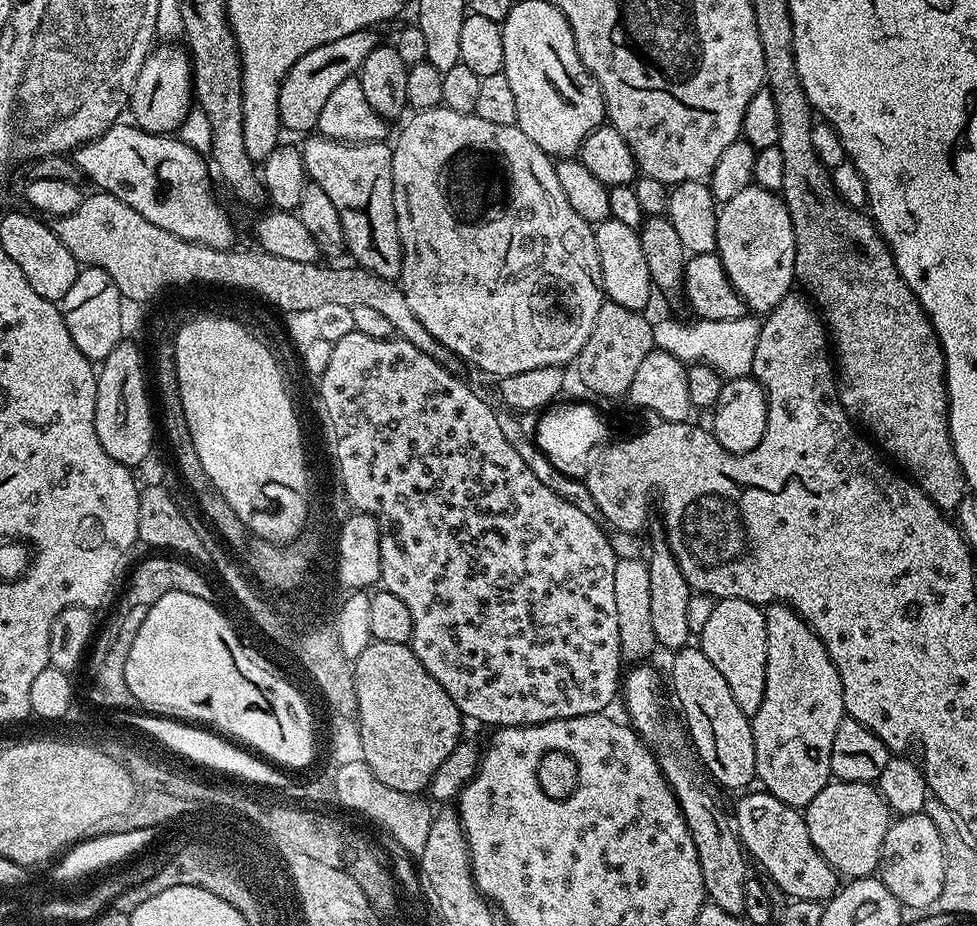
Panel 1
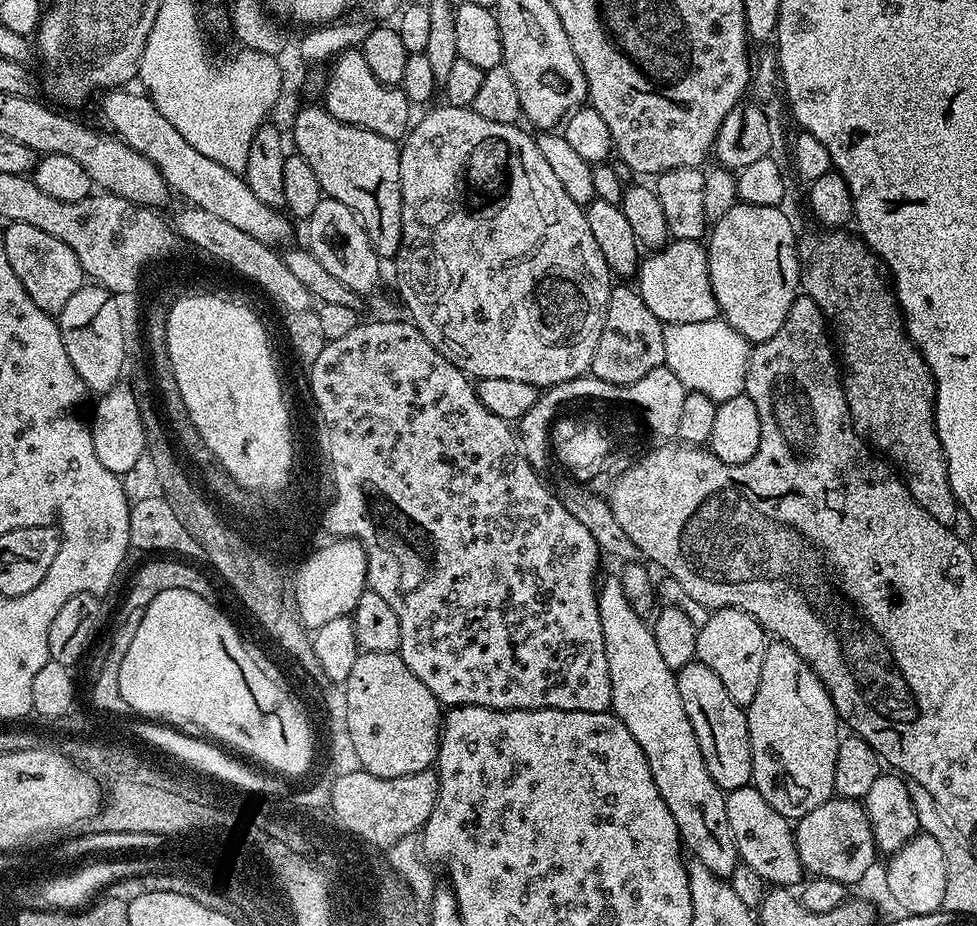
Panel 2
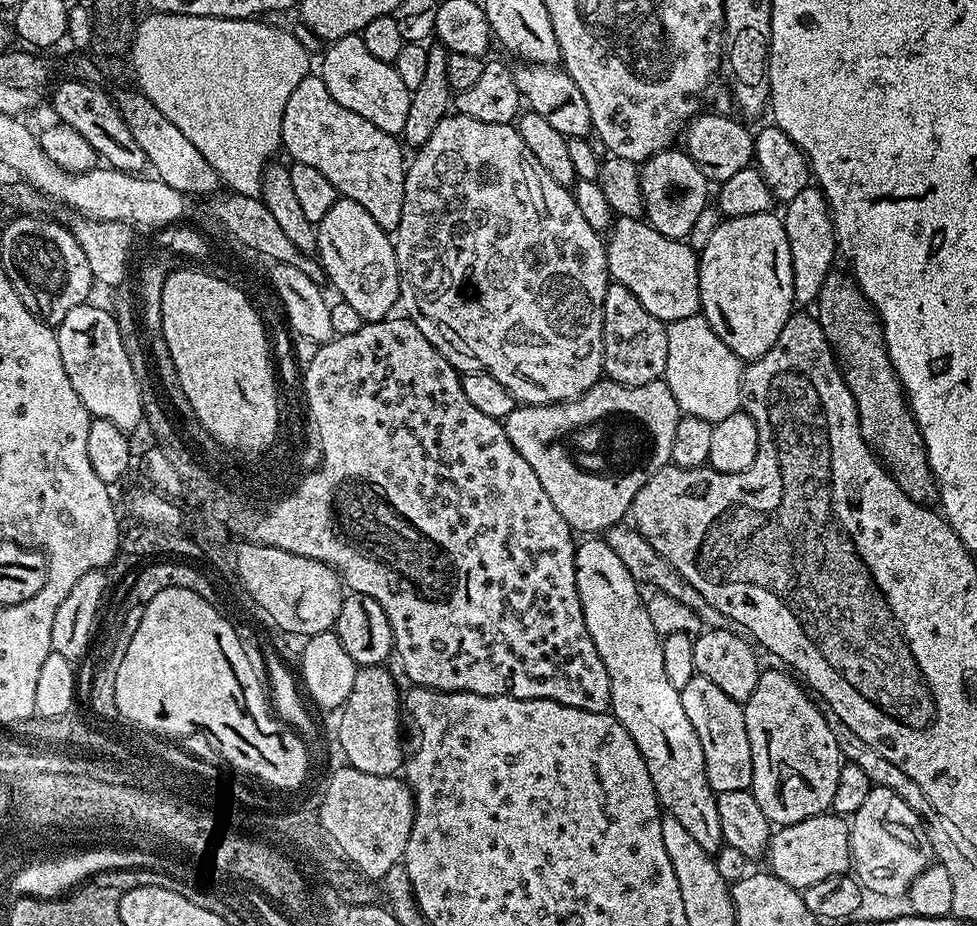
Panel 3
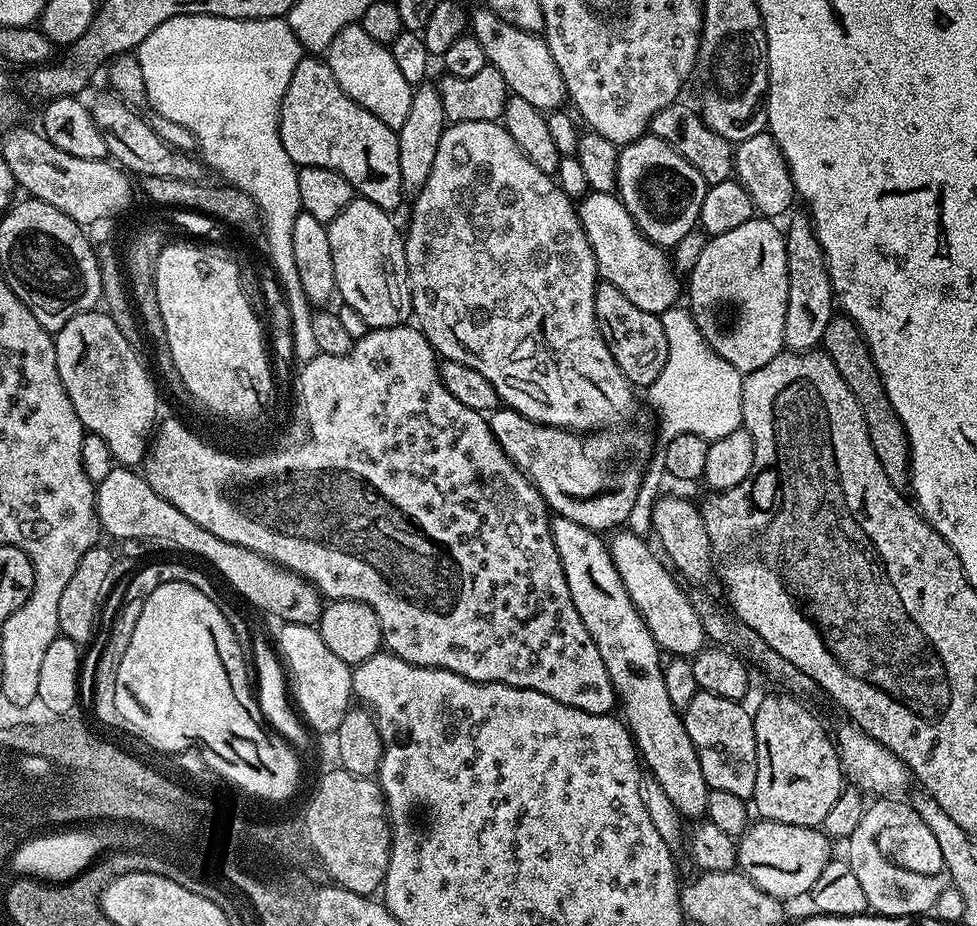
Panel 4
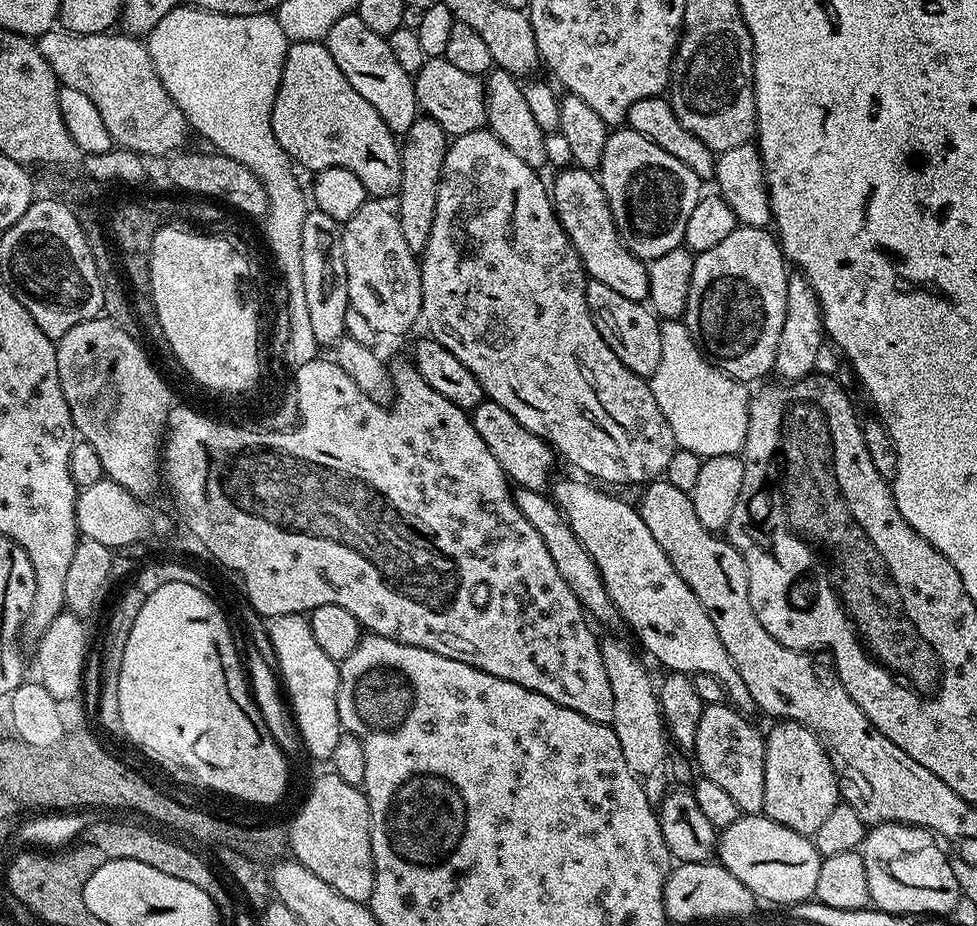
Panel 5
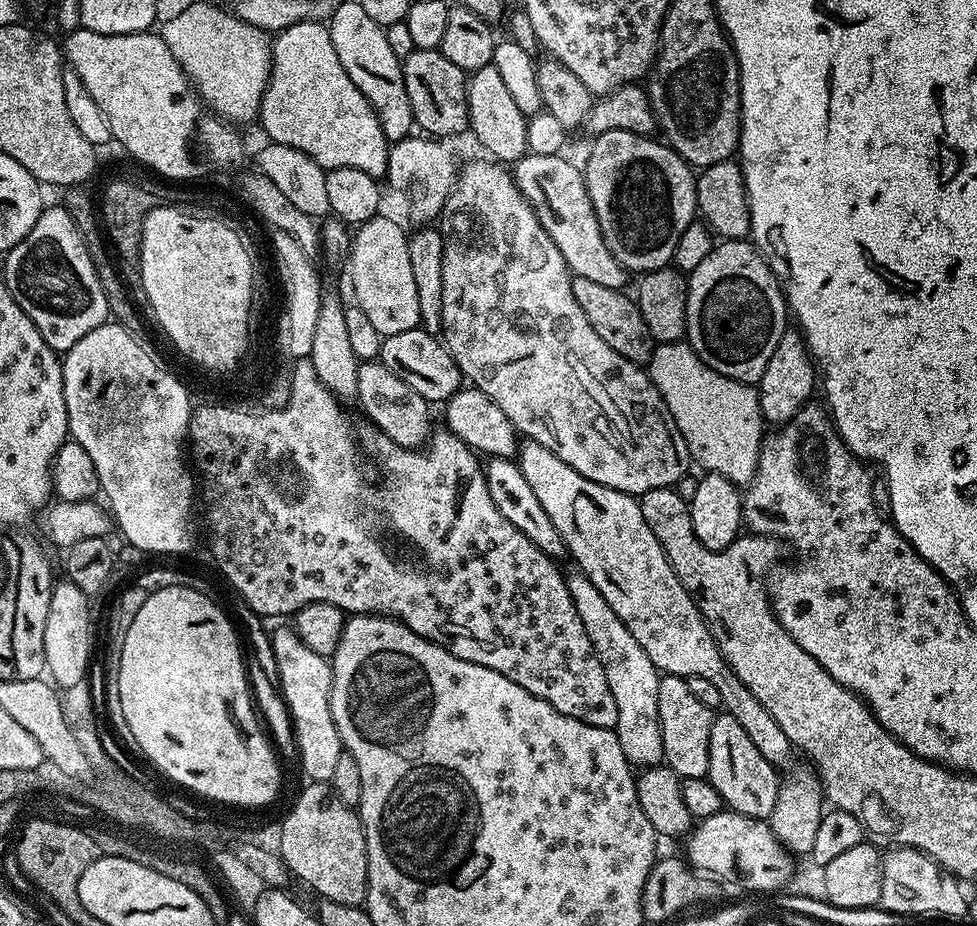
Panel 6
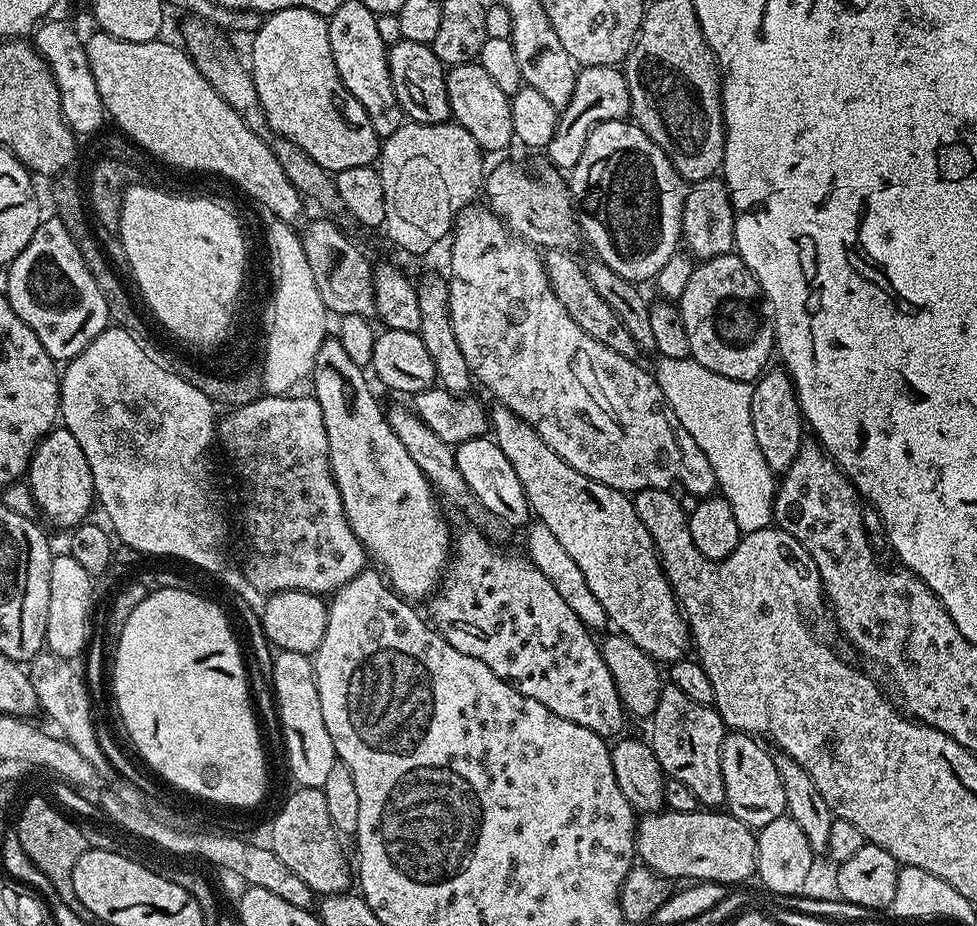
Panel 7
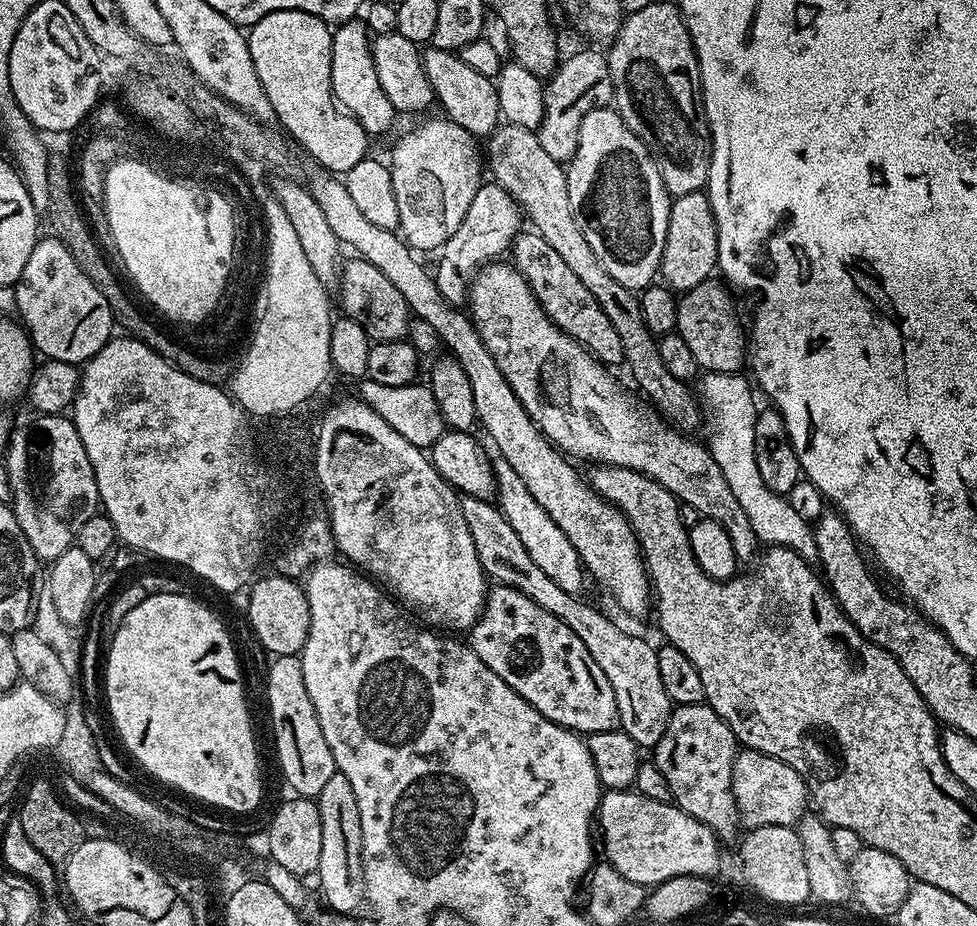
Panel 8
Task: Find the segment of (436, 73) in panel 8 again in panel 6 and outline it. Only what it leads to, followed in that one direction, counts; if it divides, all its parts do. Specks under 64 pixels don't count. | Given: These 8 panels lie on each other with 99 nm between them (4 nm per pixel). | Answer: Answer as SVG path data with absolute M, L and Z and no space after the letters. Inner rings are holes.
M487 64L482 66L482 70L471 73L467 77L468 81L468 127L471 135L476 135L476 140L485 148L487 155L493 161L503 162L505 165L515 165L516 161L521 160L523 156L529 155L528 143L526 142L526 126L528 125L528 117L522 114L522 110L518 110L518 106L514 102L513 96L508 93L507 87L503 84L502 78L498 74L495 66Z

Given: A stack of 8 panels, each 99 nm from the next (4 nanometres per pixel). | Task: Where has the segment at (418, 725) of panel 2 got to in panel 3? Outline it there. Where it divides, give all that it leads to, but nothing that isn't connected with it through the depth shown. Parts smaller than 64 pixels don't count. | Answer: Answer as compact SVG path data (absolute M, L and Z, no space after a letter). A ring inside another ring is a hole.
M387 667L360 668L354 678L354 690L350 690L350 698L342 706L342 722L340 724L341 750L347 767L357 768L366 774L379 776L395 776L401 771L405 759L405 749L400 749L400 716L402 720L402 692L396 689L396 680L387 672Z

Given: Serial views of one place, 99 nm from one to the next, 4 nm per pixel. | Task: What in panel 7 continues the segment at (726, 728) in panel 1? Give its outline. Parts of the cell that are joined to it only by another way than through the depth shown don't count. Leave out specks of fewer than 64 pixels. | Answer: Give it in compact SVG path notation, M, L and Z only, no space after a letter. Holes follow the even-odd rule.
M735 730L729 731L722 742L722 778L727 811L753 830L766 827L788 810L786 790L782 790L782 778L778 778L773 753L768 753L763 746L757 737Z

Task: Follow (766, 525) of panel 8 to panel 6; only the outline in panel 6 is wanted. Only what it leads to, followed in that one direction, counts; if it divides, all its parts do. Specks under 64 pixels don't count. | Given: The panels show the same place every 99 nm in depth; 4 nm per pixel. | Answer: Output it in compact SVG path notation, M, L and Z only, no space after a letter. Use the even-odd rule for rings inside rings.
M687 342L656 344L652 350L652 362L647 365L646 371L652 377L652 383L660 391L660 397L666 402L672 420L686 442L689 457L695 463L697 460L704 467L705 473L722 474L722 478L734 482L737 486L751 484L758 466L762 443L759 391L751 384L743 384L726 378L710 366L703 364L696 351Z

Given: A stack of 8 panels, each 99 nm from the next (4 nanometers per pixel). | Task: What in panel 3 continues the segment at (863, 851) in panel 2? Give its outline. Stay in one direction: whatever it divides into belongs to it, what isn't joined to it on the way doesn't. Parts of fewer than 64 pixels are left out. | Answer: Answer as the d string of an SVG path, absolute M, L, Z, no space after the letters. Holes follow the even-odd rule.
M831 811L802 822L777 827L772 833L766 853L767 867L773 876L782 878L791 888L803 890L822 882L822 878L843 876L852 862L852 846L848 829L849 821Z

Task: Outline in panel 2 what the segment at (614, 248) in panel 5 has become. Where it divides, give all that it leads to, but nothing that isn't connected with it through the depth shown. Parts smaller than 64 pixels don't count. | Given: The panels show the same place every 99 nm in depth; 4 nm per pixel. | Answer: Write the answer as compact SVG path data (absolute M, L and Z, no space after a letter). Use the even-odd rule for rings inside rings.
M673 239L663 248L645 255L640 261L634 280L642 302L650 306L650 311L665 326L710 322L720 316L720 307L710 284L708 249L699 240Z

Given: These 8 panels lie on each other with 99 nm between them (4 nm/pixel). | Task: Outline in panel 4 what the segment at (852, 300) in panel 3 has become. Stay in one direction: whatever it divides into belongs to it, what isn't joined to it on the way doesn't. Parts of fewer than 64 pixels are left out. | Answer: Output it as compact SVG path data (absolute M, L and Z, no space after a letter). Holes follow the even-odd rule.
M836 314L826 326L822 348L828 353L834 366L838 366L838 374L842 374L854 398L858 398L858 406L866 418L866 430L870 434L870 446L874 446L874 454L878 454L878 462L882 462L882 471L885 472L886 478L890 478L894 487L907 489L912 479L912 471L906 430L902 426L902 418L898 418L894 406L890 406L890 398L874 366L874 358L868 353L868 343L865 342L864 336L856 329L853 320L843 314Z

